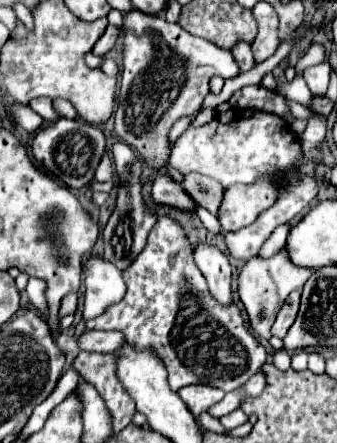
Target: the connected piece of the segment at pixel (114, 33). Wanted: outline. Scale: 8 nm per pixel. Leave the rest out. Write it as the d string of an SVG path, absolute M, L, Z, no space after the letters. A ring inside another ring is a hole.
M110 25L110 27L104 31L104 35L96 41L96 45L92 47L92 53L94 53L94 55L100 55L100 57L106 55L106 53L114 47L118 35L120 35L120 29L114 27L114 25Z

